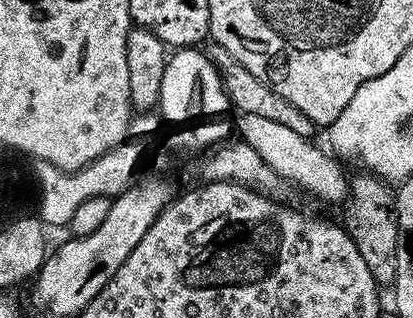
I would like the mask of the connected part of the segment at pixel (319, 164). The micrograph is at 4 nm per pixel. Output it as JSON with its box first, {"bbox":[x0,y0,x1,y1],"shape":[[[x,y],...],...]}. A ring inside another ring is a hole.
{"bbox":[235,112,349,204],"shape":[[[240,112],[236,116],[235,131],[240,140],[249,144],[263,159],[265,164],[274,171],[280,180],[289,180],[301,185],[317,198],[329,203],[342,204],[349,195],[349,177],[345,175],[339,162],[332,154],[328,155],[315,147],[306,136],[278,124],[277,121],[258,116],[257,113]]]}

